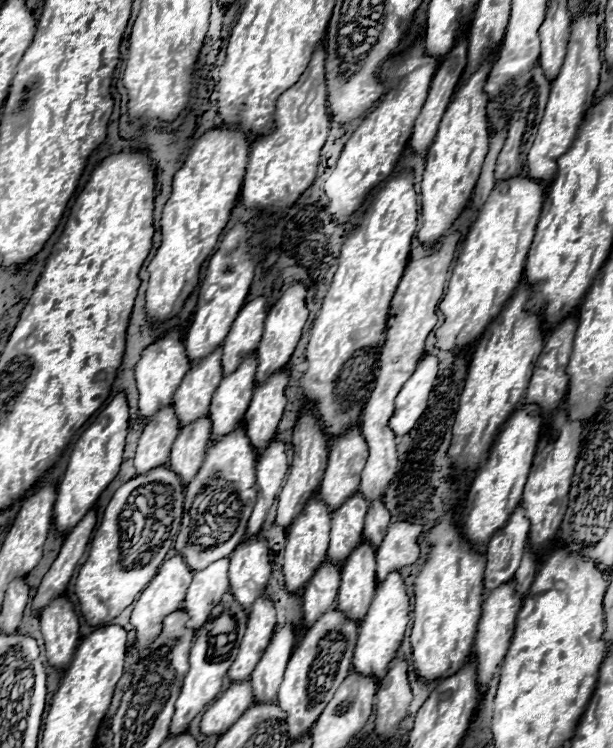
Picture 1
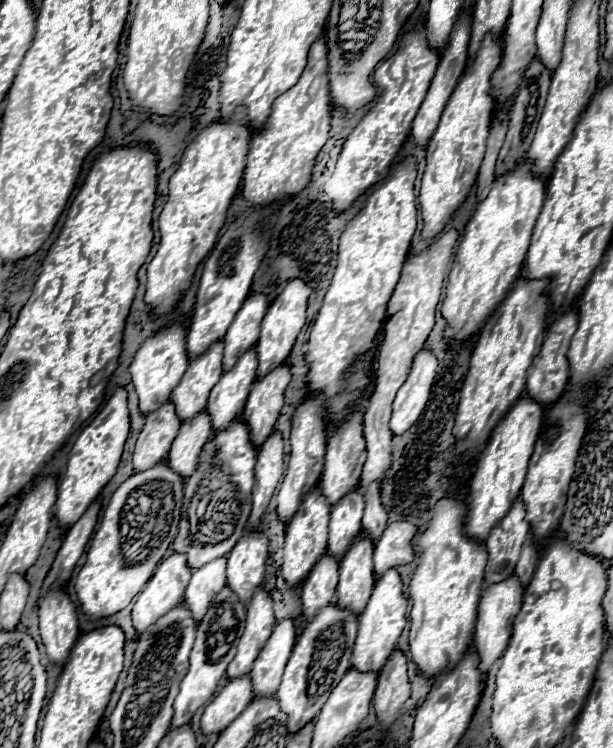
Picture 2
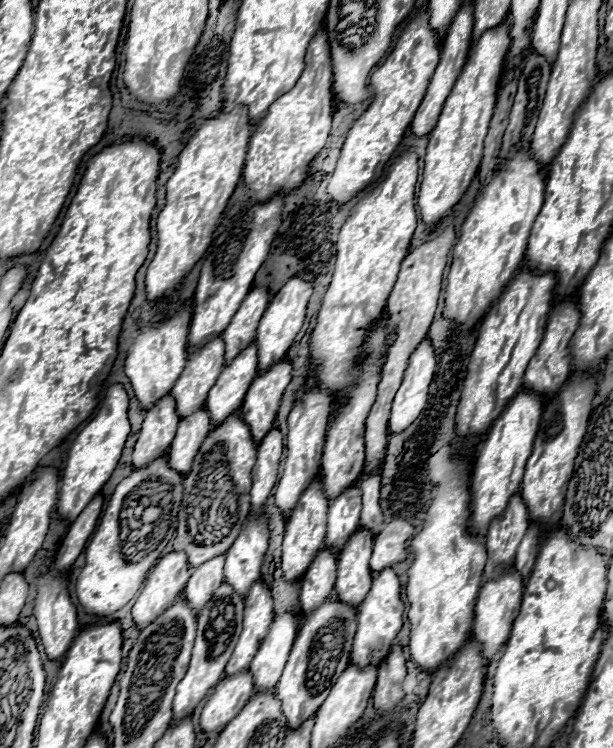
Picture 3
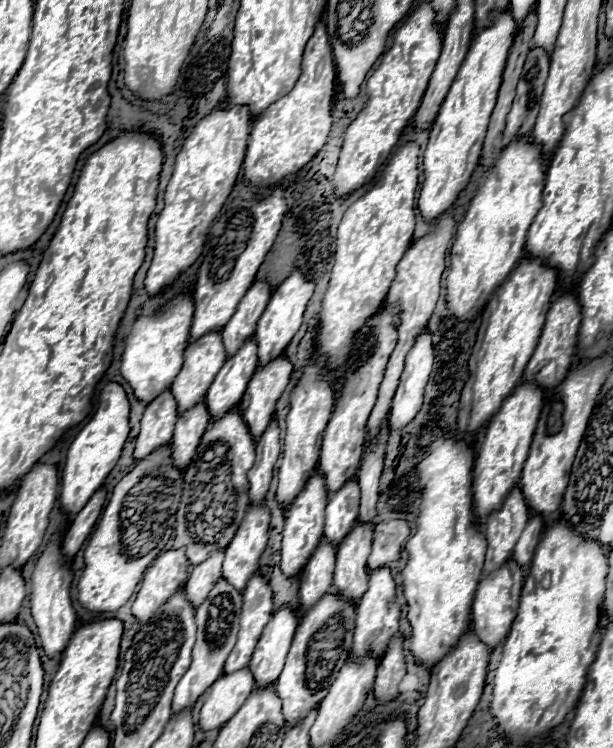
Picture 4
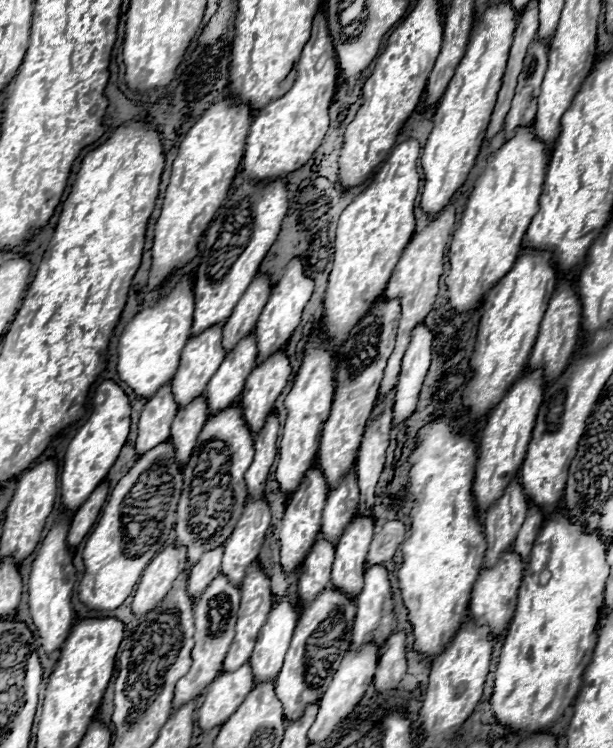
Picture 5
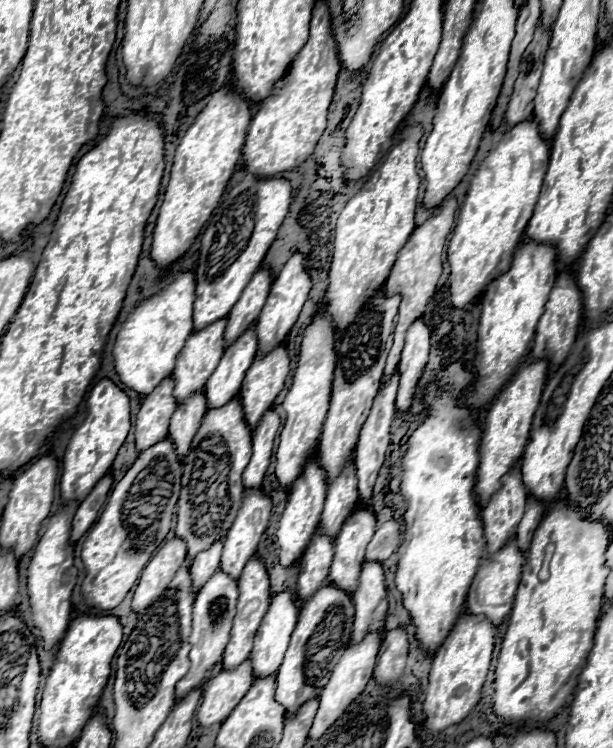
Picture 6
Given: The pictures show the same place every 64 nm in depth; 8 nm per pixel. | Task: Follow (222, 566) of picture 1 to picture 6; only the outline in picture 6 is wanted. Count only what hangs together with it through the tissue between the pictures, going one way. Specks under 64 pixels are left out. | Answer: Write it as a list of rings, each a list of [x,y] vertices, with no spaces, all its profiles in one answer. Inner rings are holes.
[[[222,540],[214,542],[208,550],[202,550],[196,554],[192,566],[190,566],[190,576],[192,576],[192,590],[198,592],[204,582],[220,568],[220,552],[222,552]]]

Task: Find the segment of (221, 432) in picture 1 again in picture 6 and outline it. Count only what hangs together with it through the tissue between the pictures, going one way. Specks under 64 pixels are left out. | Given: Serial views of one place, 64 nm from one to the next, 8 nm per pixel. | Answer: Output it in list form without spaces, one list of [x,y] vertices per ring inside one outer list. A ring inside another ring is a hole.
[[[250,326],[236,342],[232,342],[208,378],[204,386],[204,394],[208,398],[208,408],[218,408],[230,402],[242,386],[242,378],[250,368],[258,350],[258,338],[254,334],[254,326]]]

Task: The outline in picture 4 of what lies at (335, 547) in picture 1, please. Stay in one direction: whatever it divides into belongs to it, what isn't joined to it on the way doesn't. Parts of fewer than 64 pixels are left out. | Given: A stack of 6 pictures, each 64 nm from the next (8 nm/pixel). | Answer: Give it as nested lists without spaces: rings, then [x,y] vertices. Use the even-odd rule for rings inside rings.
[[[350,478],[338,492],[330,494],[324,524],[324,540],[328,544],[338,546],[350,528],[358,522],[358,504],[360,490],[356,478]]]

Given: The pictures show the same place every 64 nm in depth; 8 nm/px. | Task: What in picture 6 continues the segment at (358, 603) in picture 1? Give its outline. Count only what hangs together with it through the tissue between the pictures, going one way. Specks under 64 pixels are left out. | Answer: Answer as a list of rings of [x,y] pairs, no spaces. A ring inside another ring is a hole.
[[[358,508],[346,518],[338,536],[334,538],[334,560],[330,566],[330,582],[354,592],[358,574],[364,562],[364,550],[376,530],[376,516],[370,508]],[[338,544],[338,548],[336,548]]]

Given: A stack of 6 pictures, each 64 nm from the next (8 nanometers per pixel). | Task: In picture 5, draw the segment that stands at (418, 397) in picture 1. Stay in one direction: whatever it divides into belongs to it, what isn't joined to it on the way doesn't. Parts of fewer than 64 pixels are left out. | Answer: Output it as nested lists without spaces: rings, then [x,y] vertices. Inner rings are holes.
[[[418,324],[412,330],[410,336],[410,346],[404,352],[402,358],[402,370],[398,376],[398,384],[396,384],[396,404],[394,404],[394,424],[404,422],[406,418],[412,416],[416,402],[418,402],[418,394],[424,382],[424,376],[428,372],[430,366],[430,348],[432,348],[432,332],[424,326]]]

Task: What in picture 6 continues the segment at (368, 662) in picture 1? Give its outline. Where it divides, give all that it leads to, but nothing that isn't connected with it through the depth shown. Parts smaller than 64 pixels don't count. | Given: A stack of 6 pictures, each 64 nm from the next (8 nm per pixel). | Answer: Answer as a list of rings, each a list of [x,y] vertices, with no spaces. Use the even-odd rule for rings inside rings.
[[[364,562],[358,578],[358,588],[352,592],[352,602],[356,606],[352,644],[360,642],[368,632],[380,631],[385,634],[385,623],[388,615],[376,615],[376,606],[386,598],[384,570],[378,562]]]

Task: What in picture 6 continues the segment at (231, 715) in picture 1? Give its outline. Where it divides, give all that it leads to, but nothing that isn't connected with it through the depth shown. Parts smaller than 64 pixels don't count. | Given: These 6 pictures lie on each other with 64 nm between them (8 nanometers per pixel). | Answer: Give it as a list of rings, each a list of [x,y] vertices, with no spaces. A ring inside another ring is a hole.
[[[250,660],[242,662],[234,670],[222,670],[220,674],[212,676],[202,692],[202,706],[198,710],[200,726],[212,726],[222,722],[230,710],[244,698],[246,690],[252,686],[254,674]]]

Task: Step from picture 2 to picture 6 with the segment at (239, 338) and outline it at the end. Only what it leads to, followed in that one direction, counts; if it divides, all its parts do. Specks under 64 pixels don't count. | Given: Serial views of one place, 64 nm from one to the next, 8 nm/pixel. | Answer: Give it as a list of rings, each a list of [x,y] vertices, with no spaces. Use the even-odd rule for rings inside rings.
[[[260,268],[254,272],[252,280],[248,282],[248,286],[244,288],[242,296],[238,298],[238,302],[234,304],[234,308],[228,314],[228,326],[226,326],[226,346],[230,342],[234,342],[234,338],[238,338],[238,334],[246,332],[248,326],[258,318],[266,296],[270,292],[272,286],[272,274],[268,268]]]

